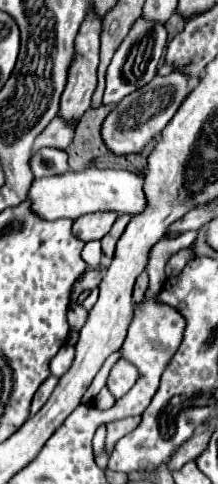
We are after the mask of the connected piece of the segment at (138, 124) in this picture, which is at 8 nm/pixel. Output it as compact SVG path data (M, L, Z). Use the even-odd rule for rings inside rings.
M171 73L167 77L155 75L153 81L143 85L141 89L129 93L119 101L113 111L105 117L101 125L101 137L107 145L107 149L115 155L131 155L131 153L141 153L143 147L155 139L165 125L171 121L175 111L179 109L183 97L193 89L195 81L187 81L187 77L179 77L179 73Z

